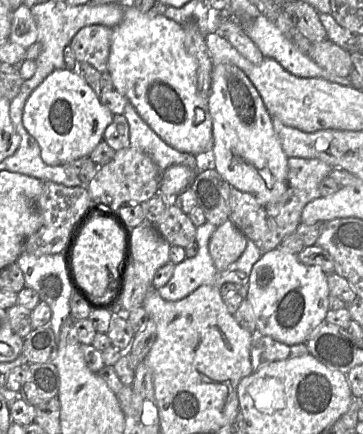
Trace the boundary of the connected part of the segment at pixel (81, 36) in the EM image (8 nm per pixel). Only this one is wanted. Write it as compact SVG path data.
M103 25L81 28L69 44L76 60L91 64L101 73L108 72L112 30Z

